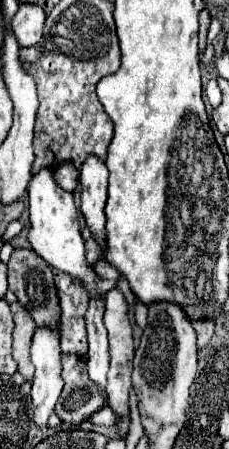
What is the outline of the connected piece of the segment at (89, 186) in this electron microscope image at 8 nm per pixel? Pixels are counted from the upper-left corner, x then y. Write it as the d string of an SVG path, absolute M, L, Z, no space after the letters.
M91 154L81 166L81 212L97 238L99 246L103 246L103 222L105 222L105 200L107 200L107 178L109 170L105 162L101 162L95 154Z

